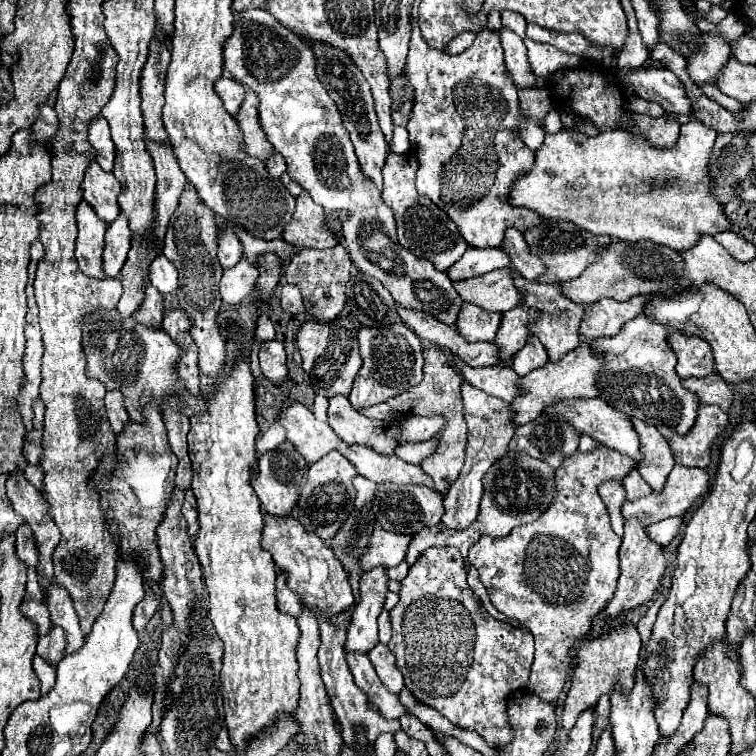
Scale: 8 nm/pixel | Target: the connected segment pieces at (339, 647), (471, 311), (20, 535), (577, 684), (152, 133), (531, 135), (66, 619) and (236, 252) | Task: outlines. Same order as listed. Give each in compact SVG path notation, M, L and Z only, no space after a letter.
M322 620L318 624L320 624L320 636L322 636L322 644L320 644L320 650L318 650L320 674L322 674L322 682L324 682L326 694L330 698L330 704L334 708L334 714L338 716L338 722L340 722L340 728L342 728L342 740L346 744L352 744L354 736L356 736L356 732L354 732L356 726L366 728L366 738L368 738L370 744L374 744L374 740L382 732L394 734L396 730L400 730L398 720L386 720L386 718L382 718L382 714L376 714L374 710L370 710L368 704L366 704L366 694L362 694L362 690L358 690L358 686L354 686L354 678L350 678L350 668L346 666L346 658L344 658L346 630L338 628L330 620Z
M464 304L456 318L456 330L466 338L466 342L492 342L500 320L500 312L486 312L478 306Z
M22 524L16 530L16 552L28 566L38 566L38 548L28 524Z
M632 624L614 626L606 634L584 638L578 642L578 646L574 646L572 656L576 664L572 672L572 686L568 690L566 704L562 710L562 726L566 732L570 732L570 726L574 726L580 712L584 712L590 706L596 706L602 694L612 694L616 682L622 682L624 692L630 692L630 688L634 686L634 672L640 662L640 656L638 656L640 648L642 648L642 640L636 626Z
M152 40L150 56L142 70L140 94L142 94L142 112L146 122L148 138L154 142L168 142L168 134L162 126L162 106L164 106L164 84L166 84L166 44Z
M520 116L520 120L522 120L522 138L524 138L524 144L530 146L530 150L536 150L544 142L546 132L540 126L536 126L530 120L526 120L524 116Z
M50 586L44 600L46 600L46 606L50 610L52 624L64 628L64 632L66 632L66 640L68 640L66 654L72 654L78 648L82 648L84 634L80 630L80 620L76 616L76 610L72 606L72 600L70 600L68 592L60 586Z
M218 226L217 237L218 260L220 260L222 268L230 268L230 266L234 266L234 262L238 262L242 258L242 244L238 242L238 238L234 238L234 232L229 228L222 230Z

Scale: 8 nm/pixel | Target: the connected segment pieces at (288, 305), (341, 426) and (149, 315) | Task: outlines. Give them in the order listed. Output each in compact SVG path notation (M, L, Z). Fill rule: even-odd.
M284 284L280 288L280 306L282 306L284 312L290 312L290 314L304 312L302 296L300 296L300 292L292 284Z
M346 396L330 398L328 422L348 444L362 444L378 450L380 454L394 454L398 446L398 426L386 420L370 420L360 414Z
M148 282L144 286L144 302L134 312L134 318L142 324L148 324L148 326L160 326L162 316L164 316L164 312L162 312L162 294Z

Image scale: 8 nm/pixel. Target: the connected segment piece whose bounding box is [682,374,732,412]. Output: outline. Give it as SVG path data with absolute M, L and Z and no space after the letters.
M710 374L706 378L684 380L682 386L686 386L686 390L696 394L700 404L716 404L724 412L732 404L732 390L730 390L730 386L718 374Z

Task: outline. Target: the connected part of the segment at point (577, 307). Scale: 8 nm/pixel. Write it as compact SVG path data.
M518 276L518 290L522 290L522 298L526 298L526 302L522 302L522 306L534 306L534 310L538 310L542 314L542 318L538 318L538 322L534 322L534 326L530 326L530 330L534 330L534 336L540 338L540 342L546 346L548 358L552 362L558 362L566 352L570 352L572 348L578 348L578 344L580 344L578 328L580 328L580 320L584 318L586 306L570 302L566 296L560 294L556 284L526 282L526 278Z

